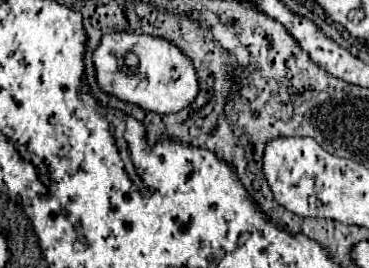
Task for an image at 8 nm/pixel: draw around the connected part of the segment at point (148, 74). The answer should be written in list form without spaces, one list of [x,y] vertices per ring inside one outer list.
[[[110,33],[102,37],[100,47],[94,51],[98,85],[124,101],[136,103],[154,113],[178,113],[200,93],[198,73],[188,55],[172,41],[146,33]]]

